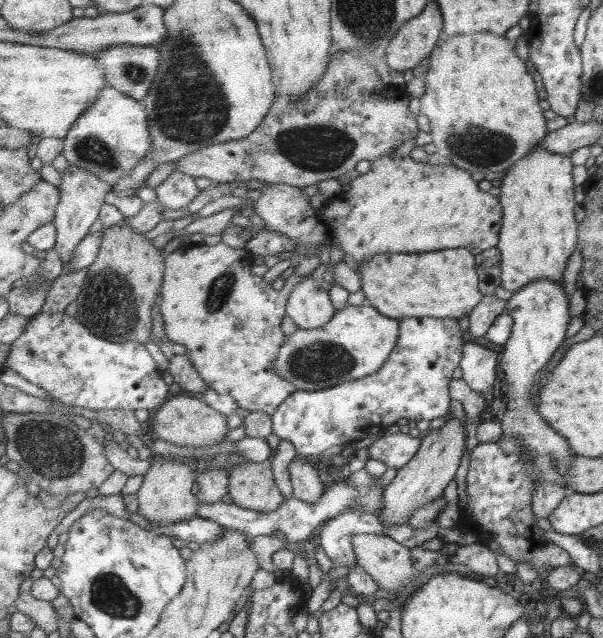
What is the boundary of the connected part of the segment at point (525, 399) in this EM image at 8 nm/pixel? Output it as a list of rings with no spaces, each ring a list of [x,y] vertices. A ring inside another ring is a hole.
[[[536,279],[534,282],[528,283],[513,292],[505,302],[504,312],[509,314],[513,321],[510,334],[503,344],[502,356],[498,356],[497,361],[508,384],[506,411],[499,424],[502,435],[500,435],[500,441],[496,443],[478,443],[470,452],[465,476],[465,507],[458,508],[458,520],[450,528],[457,528],[462,534],[464,544],[459,545],[460,547],[472,543],[488,546],[488,542],[494,540],[500,547],[500,552],[508,556],[508,558],[515,562],[521,560],[530,562],[534,566],[534,570],[537,571],[538,578],[544,578],[548,574],[548,572],[539,573],[546,566],[550,566],[550,568],[561,567],[570,565],[572,562],[564,550],[556,546],[551,540],[544,538],[543,530],[536,526],[536,517],[532,513],[531,501],[531,490],[537,482],[554,483],[559,487],[566,488],[563,478],[567,476],[567,466],[574,457],[578,456],[572,453],[572,449],[568,447],[564,438],[554,434],[554,430],[550,430],[544,424],[544,420],[536,412],[536,406],[532,404],[534,392],[530,392],[532,386],[534,386],[534,390],[538,390],[544,384],[544,380],[548,378],[548,372],[542,374],[542,368],[550,360],[554,350],[564,340],[564,331],[570,320],[568,313],[569,300],[566,298],[563,286],[561,287],[554,281]]]

